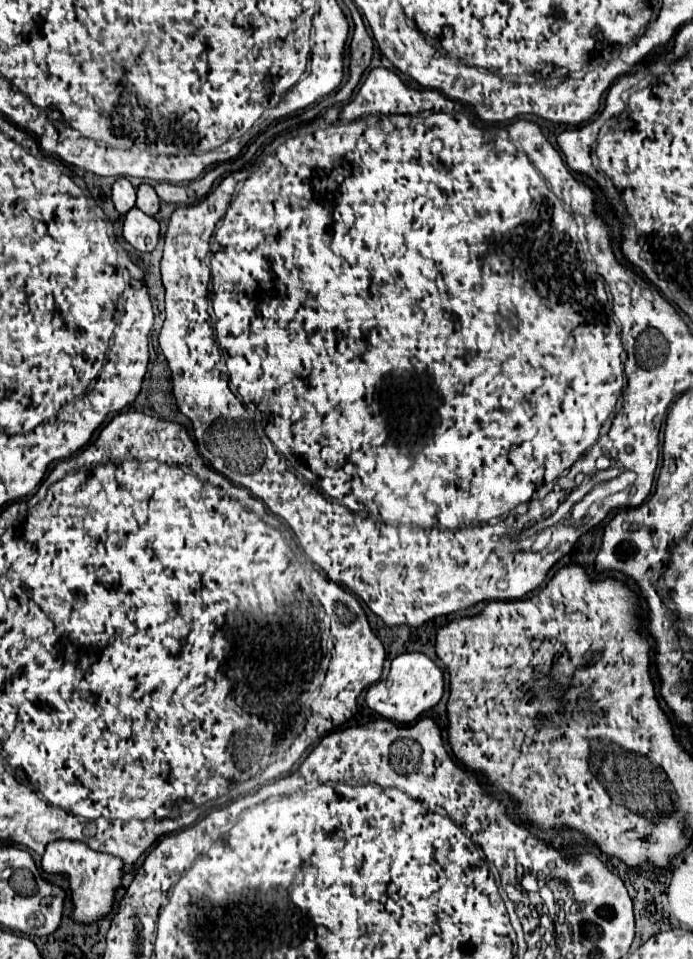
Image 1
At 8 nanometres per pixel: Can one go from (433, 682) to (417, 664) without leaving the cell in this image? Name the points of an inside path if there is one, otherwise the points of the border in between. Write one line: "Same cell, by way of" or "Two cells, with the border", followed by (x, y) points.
Same cell, by way of (428, 682)

